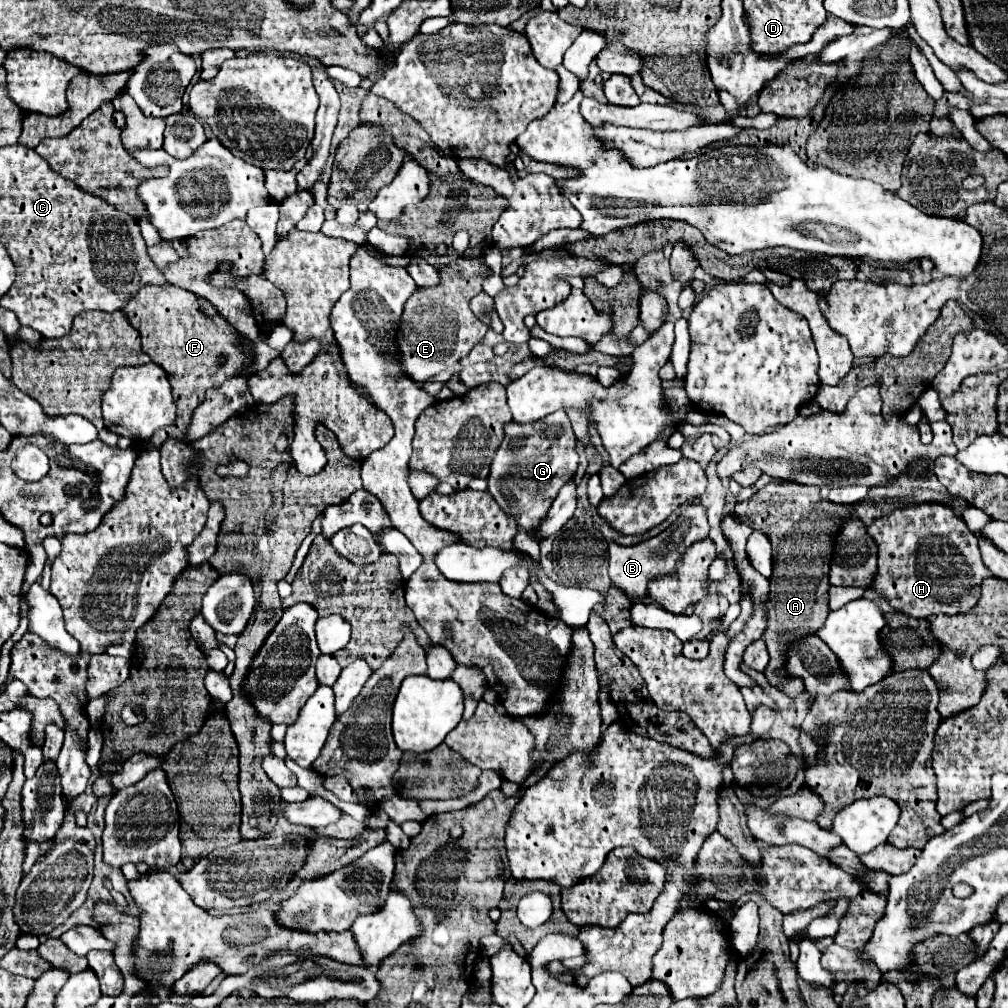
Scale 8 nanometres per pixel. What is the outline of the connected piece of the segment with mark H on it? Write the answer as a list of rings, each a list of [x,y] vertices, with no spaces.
[[[940,503],[894,509],[876,519],[868,533],[878,543],[878,575],[872,589],[884,593],[896,611],[910,617],[968,613],[978,603],[982,581],[994,577],[982,561],[978,539]]]

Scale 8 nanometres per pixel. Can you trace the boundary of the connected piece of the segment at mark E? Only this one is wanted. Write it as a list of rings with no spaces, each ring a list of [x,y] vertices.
[[[458,257],[456,261],[448,261],[446,267],[438,271],[442,273],[442,285],[434,285],[434,289],[416,289],[414,297],[406,301],[406,309],[402,313],[402,321],[398,327],[398,355],[402,361],[402,371],[406,371],[408,377],[414,377],[414,381],[430,381],[444,367],[464,359],[470,353],[470,349],[482,341],[488,327],[474,317],[468,303],[476,293],[482,291],[484,279],[480,277],[480,273],[486,273],[486,271],[488,267],[480,263],[480,259],[472,261],[466,257]]]

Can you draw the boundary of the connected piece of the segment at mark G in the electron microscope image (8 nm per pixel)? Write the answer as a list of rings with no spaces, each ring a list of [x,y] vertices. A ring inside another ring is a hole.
[[[564,411],[550,413],[532,423],[508,421],[504,425],[504,441],[496,449],[490,465],[488,491],[498,505],[518,521],[518,527],[534,533],[536,525],[546,517],[558,489],[574,477],[576,467],[576,437]]]

